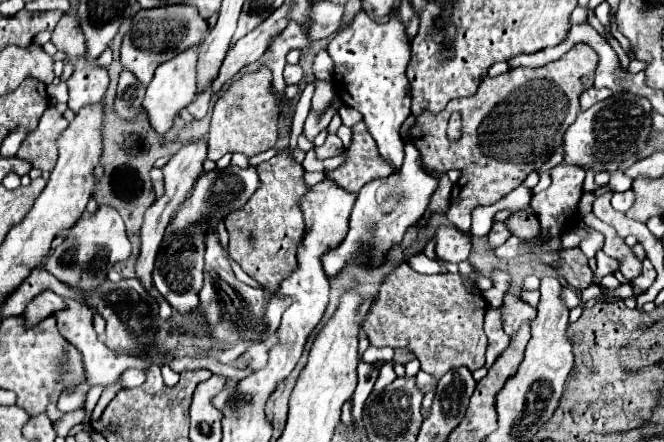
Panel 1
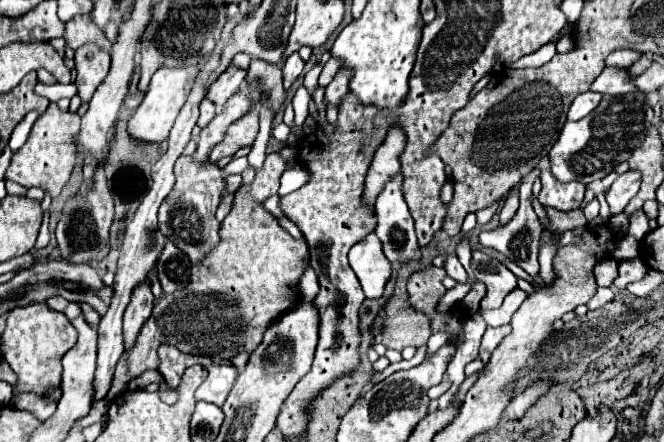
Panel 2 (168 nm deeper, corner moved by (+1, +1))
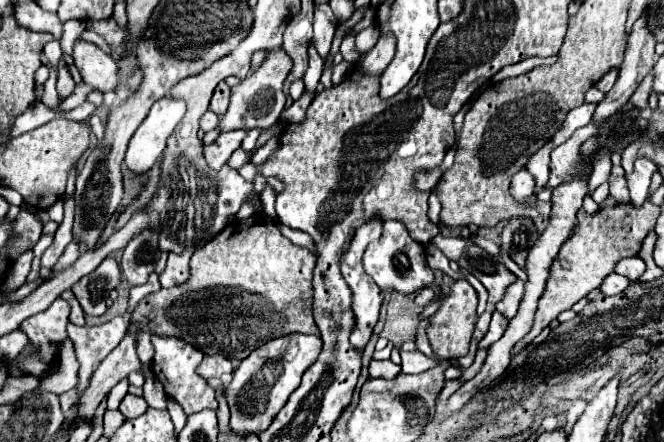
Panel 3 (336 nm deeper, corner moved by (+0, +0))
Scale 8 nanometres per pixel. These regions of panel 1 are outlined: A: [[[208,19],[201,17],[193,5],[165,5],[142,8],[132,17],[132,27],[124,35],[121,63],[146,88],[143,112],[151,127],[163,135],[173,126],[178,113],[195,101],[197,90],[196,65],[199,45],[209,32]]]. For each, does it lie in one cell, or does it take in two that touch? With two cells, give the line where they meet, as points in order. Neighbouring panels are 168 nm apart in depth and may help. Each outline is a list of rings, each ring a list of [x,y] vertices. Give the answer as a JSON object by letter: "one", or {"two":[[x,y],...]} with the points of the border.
{"A":{"two":[[198,48],[196,46],[189,47],[162,62],[153,72],[146,88]]}}

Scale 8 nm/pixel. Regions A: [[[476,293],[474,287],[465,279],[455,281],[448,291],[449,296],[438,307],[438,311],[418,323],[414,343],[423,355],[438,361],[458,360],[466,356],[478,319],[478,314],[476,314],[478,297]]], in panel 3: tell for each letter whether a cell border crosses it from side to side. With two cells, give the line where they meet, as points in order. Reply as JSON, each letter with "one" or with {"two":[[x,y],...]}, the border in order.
{"A":{"two":[[427,319],[425,327],[426,336],[429,347],[436,358]]}}

